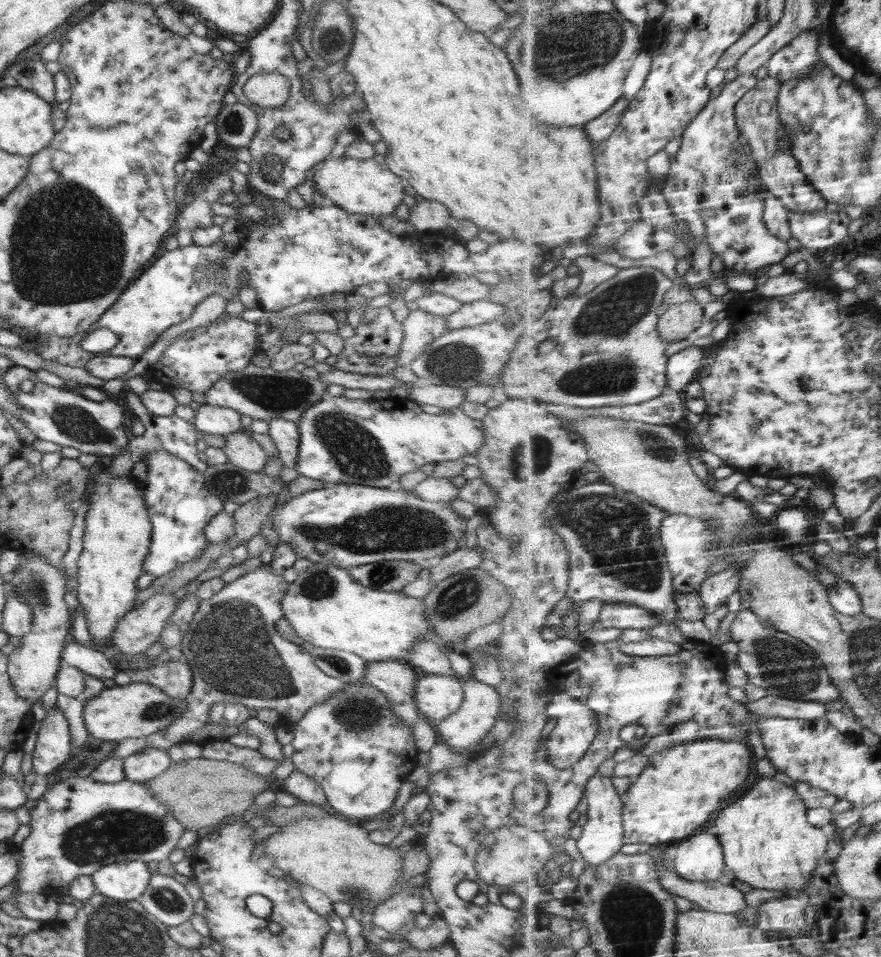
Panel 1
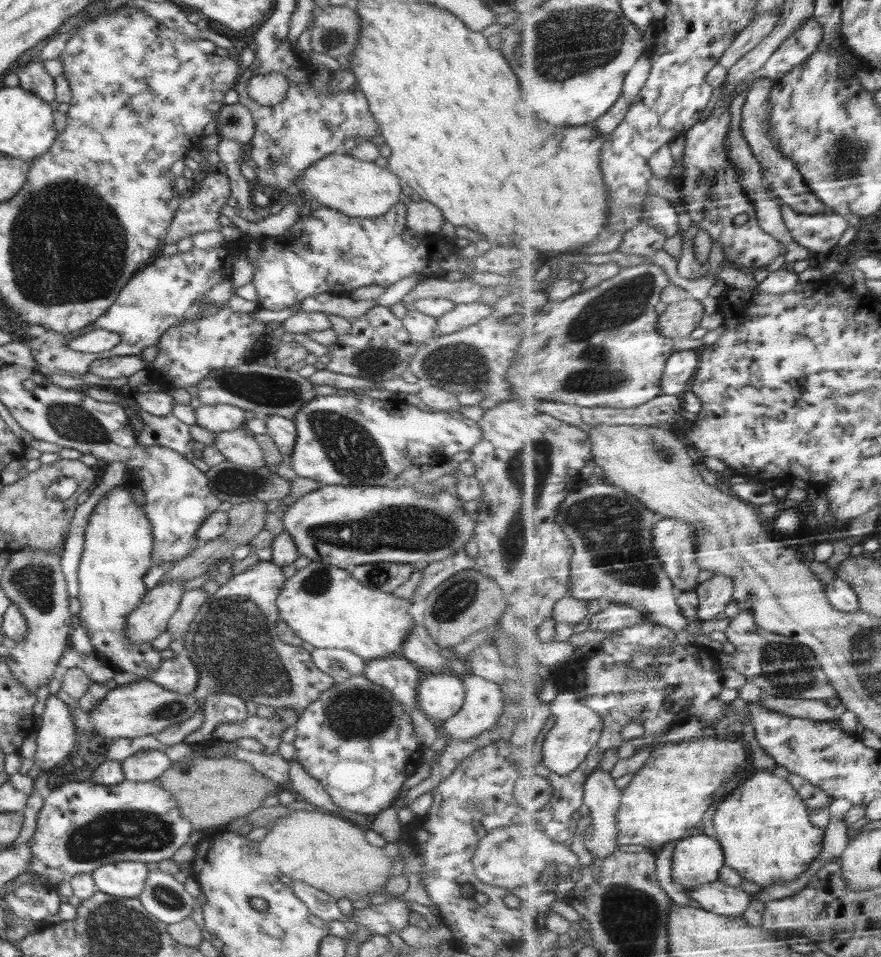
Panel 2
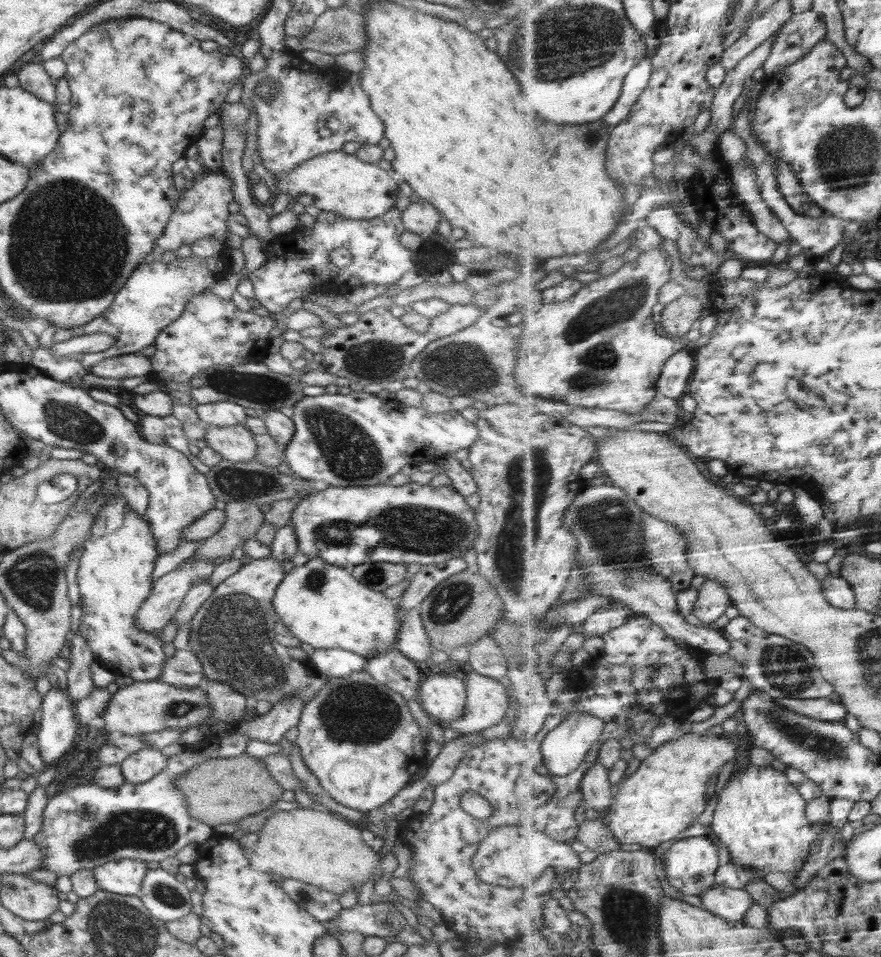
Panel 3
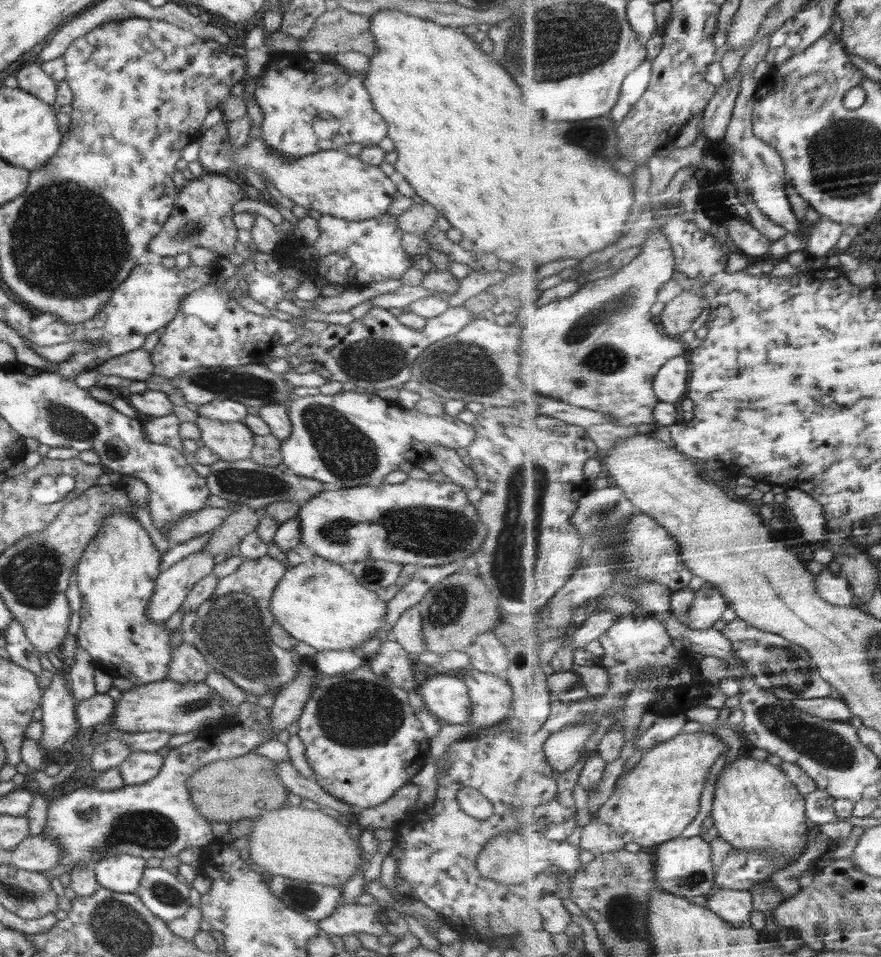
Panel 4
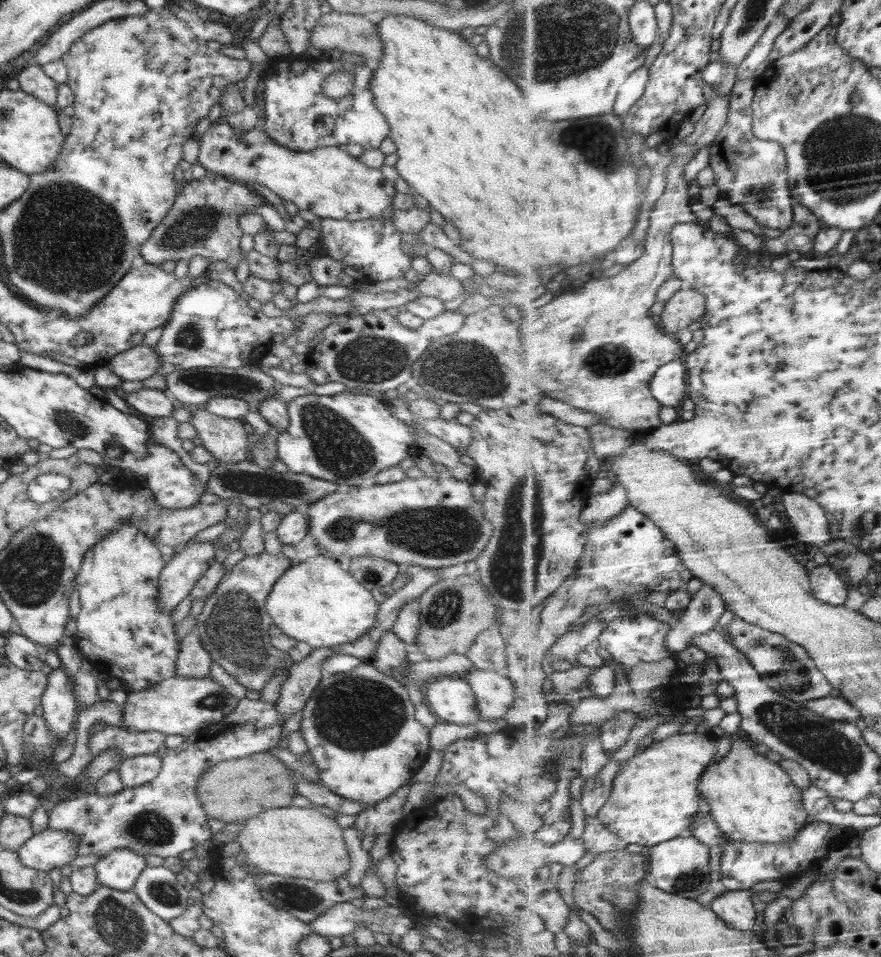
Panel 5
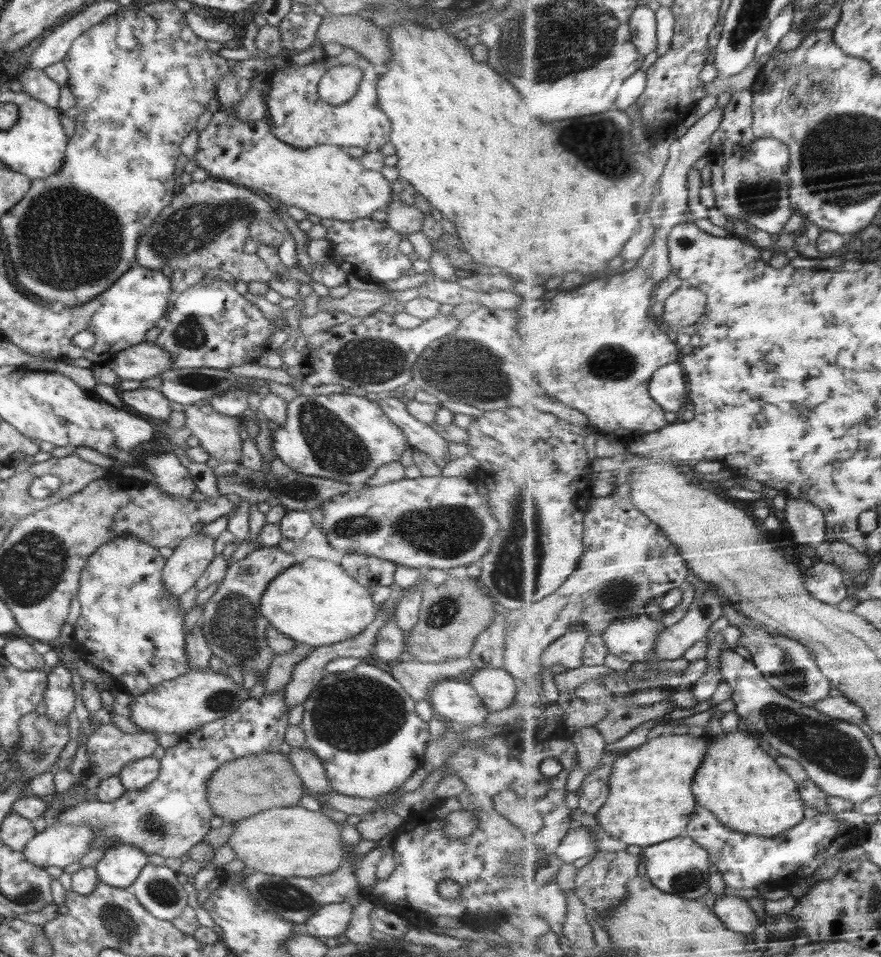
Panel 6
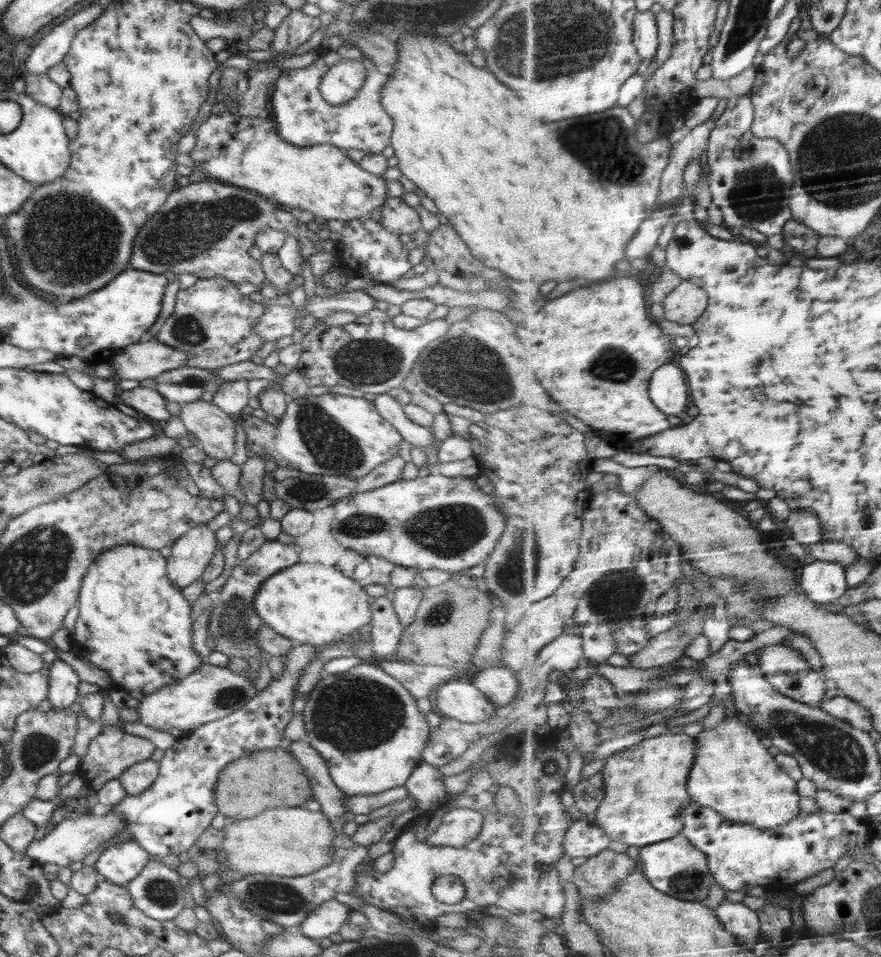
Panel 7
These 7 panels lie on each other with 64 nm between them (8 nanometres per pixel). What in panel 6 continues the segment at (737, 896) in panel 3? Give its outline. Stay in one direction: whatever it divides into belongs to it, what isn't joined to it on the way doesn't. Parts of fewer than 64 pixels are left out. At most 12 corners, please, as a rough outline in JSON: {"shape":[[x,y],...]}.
{"shape":[[725,896],[713,907],[739,933],[754,935],[762,924],[747,899]]}

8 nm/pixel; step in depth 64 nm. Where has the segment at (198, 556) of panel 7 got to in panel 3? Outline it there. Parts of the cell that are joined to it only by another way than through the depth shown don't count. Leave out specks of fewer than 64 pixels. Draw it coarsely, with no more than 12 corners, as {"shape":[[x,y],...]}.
{"shape":[[192,559],[153,582],[136,625],[161,631],[194,580],[216,563]]}

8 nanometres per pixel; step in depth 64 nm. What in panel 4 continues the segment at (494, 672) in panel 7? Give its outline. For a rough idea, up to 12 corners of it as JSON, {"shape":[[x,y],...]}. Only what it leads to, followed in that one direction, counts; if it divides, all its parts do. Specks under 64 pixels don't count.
{"shape":[[469,668],[470,725],[496,725],[512,708],[505,677]]}

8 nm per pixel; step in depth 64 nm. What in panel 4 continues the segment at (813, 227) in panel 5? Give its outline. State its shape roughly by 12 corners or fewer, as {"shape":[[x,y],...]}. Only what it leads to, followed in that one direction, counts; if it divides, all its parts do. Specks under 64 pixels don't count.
{"shape":[[787,178],[793,202],[804,233],[789,233],[772,243],[771,254],[784,260],[798,250],[807,253],[810,228],[823,219]]}

